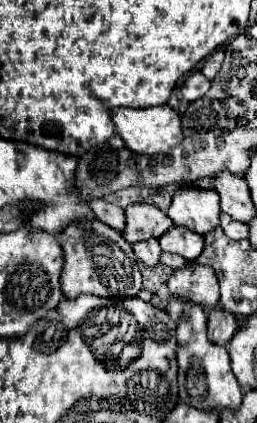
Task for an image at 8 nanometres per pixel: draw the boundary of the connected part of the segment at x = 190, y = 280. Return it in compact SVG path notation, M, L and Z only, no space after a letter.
M187 264L169 276L167 286L175 298L191 304L215 308L219 302L219 282L209 266Z

